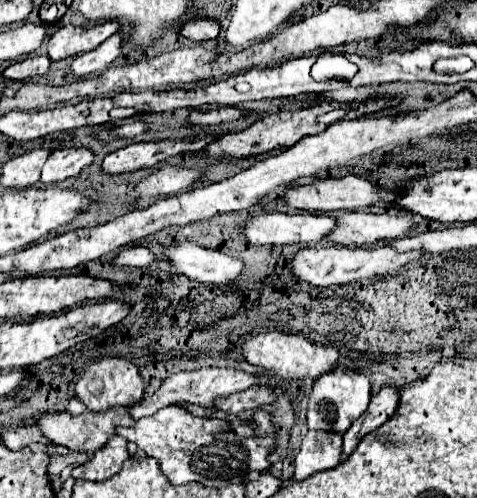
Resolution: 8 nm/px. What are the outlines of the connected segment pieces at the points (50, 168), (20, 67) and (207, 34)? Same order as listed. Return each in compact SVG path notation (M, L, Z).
M60 148L60 150L54 150L44 168L42 168L42 178L40 182L44 186L48 184L56 184L56 182L62 182L66 178L72 178L72 176L78 176L78 172L92 164L94 160L94 154L86 148Z
M32 56L32 58L20 60L20 62L12 64L12 66L8 66L4 70L4 78L26 80L26 78L32 78L32 76L42 76L42 74L46 74L48 66L50 66L48 56Z
M192 20L182 28L182 34L190 40L210 40L220 32L220 24L214 20Z

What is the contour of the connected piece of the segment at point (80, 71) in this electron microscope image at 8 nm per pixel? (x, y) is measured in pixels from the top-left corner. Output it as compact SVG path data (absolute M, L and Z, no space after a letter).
M112 34L108 40L104 40L98 48L80 54L72 60L70 68L76 76L86 76L86 74L96 74L102 72L110 62L116 60L116 56L120 54L122 48L122 36L120 34Z

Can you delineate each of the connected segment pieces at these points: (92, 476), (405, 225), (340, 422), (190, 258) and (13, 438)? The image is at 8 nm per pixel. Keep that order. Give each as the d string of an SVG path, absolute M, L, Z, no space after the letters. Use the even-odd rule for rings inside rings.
M114 436L110 442L94 454L92 460L88 460L84 466L74 468L72 478L74 480L92 480L92 482L102 482L112 476L116 476L122 470L122 464L130 458L126 450L126 438Z
M334 212L330 214L338 220L338 230L330 234L330 240L342 246L372 246L382 242L392 242L398 238L408 236L412 230L416 230L416 222L410 216L396 216L396 214L372 214L372 212Z
M336 370L334 374L326 374L314 382L314 388L308 398L308 430L316 432L334 432L344 434L354 420L362 416L370 402L370 382L364 374L350 370Z
M192 242L170 246L164 254L180 274L186 274L198 282L224 286L236 282L244 274L242 260L232 258L220 250L200 248Z
M20 426L16 430L2 434L2 444L8 446L10 450L22 450L30 442L40 442L44 446L52 446L52 442L38 430L38 426Z

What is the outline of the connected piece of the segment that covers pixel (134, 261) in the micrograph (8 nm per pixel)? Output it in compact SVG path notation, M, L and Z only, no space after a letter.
M130 246L124 248L116 258L112 260L114 266L136 266L136 268L146 268L156 260L154 252L148 250L146 246Z

